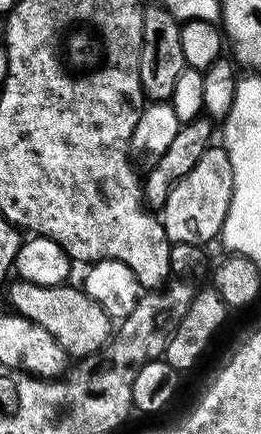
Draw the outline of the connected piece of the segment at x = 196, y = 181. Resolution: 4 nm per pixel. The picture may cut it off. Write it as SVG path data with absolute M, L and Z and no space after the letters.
M209 146L208 153L202 155L198 165L194 165L194 169L190 169L190 173L186 173L184 179L172 185L172 192L168 194L168 200L164 203L162 222L169 243L185 243L200 247L212 238L215 240L228 216L233 189L234 169L223 146Z

